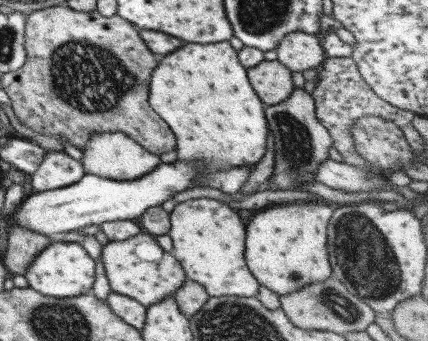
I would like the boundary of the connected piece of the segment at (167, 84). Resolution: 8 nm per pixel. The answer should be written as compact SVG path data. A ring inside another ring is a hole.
M227 41L223 43L209 43L209 45L199 45L199 43L185 43L181 45L177 51L165 55L159 65L151 71L151 79L149 79L149 93L148 93L148 104L151 106L151 109L163 120L169 129L173 131L175 139L177 139L177 160L183 161L193 161L193 159L199 159L199 161L205 161L209 165L203 165L211 171L213 167L217 167L217 171L221 171L219 167L241 167L253 166L251 163L258 163L259 159L263 157L265 153L266 146L266 137L268 134L268 123L266 122L266 117L264 116L265 105L261 100L258 99L257 95L254 93L253 89L249 87L249 81L245 77L245 69L239 65L237 61L237 53L231 49L231 45Z

